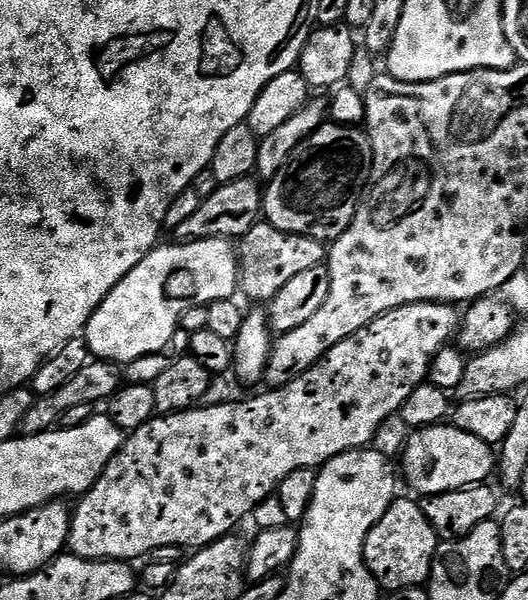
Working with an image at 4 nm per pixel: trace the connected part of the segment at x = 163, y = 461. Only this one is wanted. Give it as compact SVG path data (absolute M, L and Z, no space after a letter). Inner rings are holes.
M410 303L401 305L389 313L379 315L368 327L362 327L357 333L353 333L345 341L338 343L317 365L310 367L301 377L297 377L292 383L286 383L283 387L264 390L264 395L255 395L248 403L230 401L211 406L196 405L190 411L172 411L160 414L151 419L141 429L130 432L124 438L123 448L109 461L109 465L101 473L99 480L87 490L74 504L71 516L71 532L67 538L67 547L70 554L79 555L82 559L121 559L124 561L136 561L142 557L150 556L153 549L162 547L181 547L184 549L202 549L218 539L230 536L231 531L243 518L250 516L261 501L272 498L278 492L281 481L289 477L297 469L310 467L318 469L328 463L333 457L337 457L346 451L357 451L374 444L377 425L385 421L385 417L399 414L399 410L409 399L409 393L417 389L427 378L427 370L431 359L442 347L448 346L456 334L461 322L461 315L450 303Z

